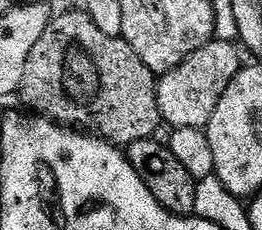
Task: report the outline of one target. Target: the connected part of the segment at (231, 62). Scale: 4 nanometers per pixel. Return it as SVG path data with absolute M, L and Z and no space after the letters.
M214 40L199 48L183 64L174 70L160 75L157 83L157 99L162 123L174 128L205 128L218 106L223 92L227 92L227 84L235 80L237 73L243 68L242 51L232 42Z

